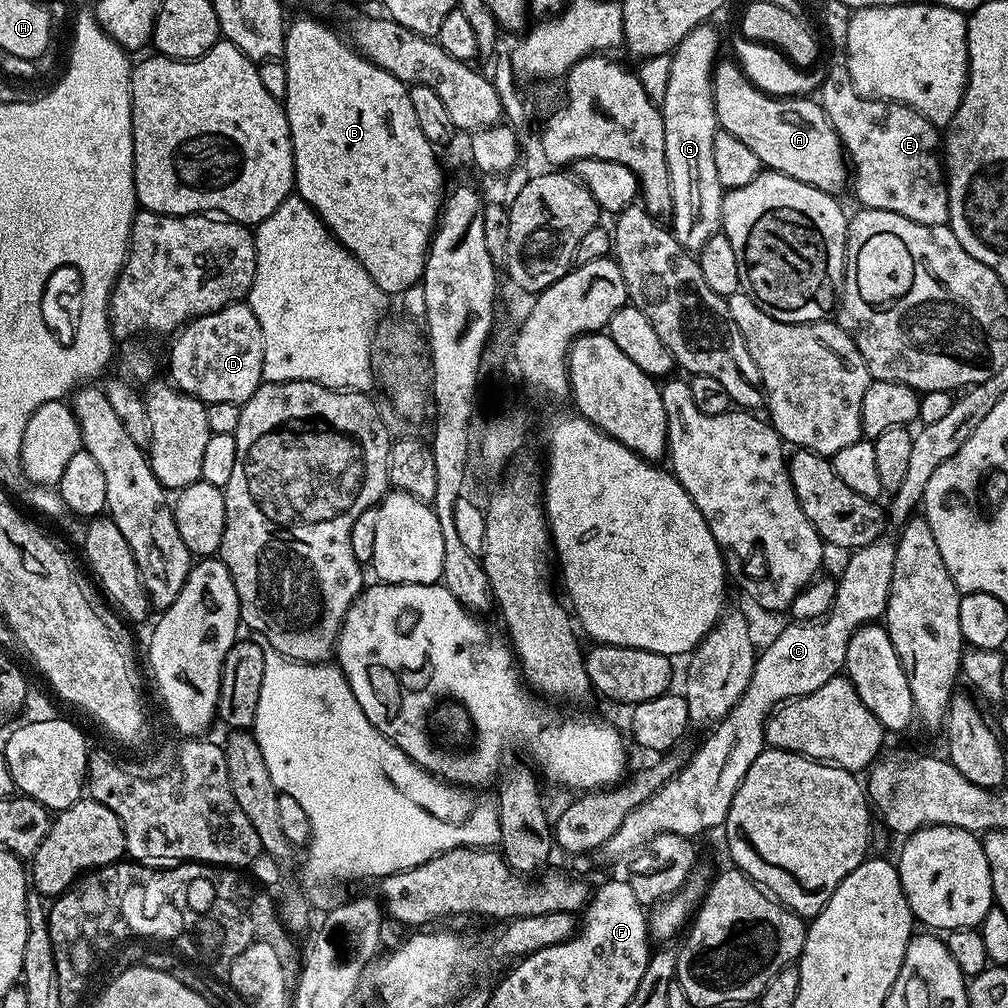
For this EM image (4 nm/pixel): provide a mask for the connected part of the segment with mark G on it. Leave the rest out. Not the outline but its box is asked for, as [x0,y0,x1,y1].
[659,23,725,254]

